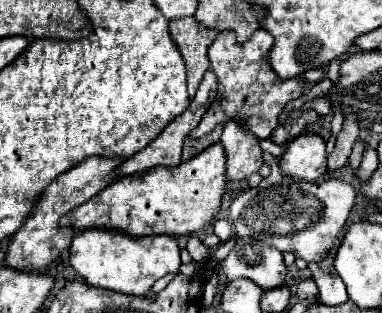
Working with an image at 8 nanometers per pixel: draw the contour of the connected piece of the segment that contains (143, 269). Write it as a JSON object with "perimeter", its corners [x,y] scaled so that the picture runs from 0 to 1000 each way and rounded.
{"perimeter":[[[223,735],[191,760],[186,780],[186,850],[207,869],[207,882],[254,920],[301,927],[343,946],[385,946],[401,920],[401,901],[437,882],[469,875],[474,824],[469,780],[448,754],[385,754],[385,760],[343,760],[291,735]]]}

